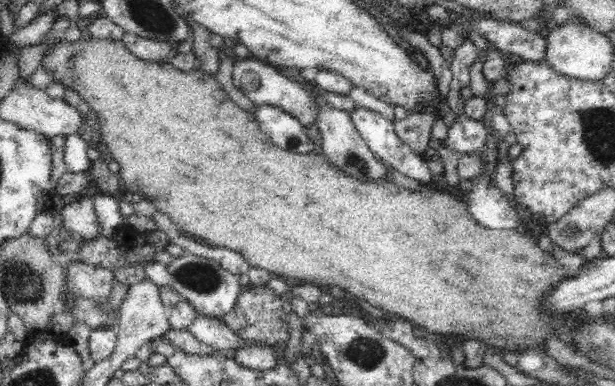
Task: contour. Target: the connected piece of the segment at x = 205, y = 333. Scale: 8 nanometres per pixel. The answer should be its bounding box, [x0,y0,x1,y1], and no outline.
[187,316,249,350]

